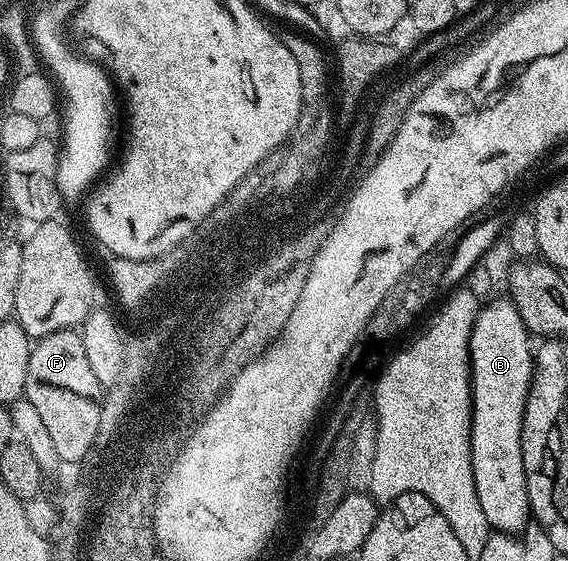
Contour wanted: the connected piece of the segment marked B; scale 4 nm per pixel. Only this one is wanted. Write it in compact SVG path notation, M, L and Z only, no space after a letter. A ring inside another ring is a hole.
M510 297L495 298L484 305L475 317L471 333L471 463L473 480L477 484L477 500L485 511L492 531L518 535L519 529L532 517L527 495L527 477L523 463L523 413L531 391L531 376L535 372L532 335L517 312Z

